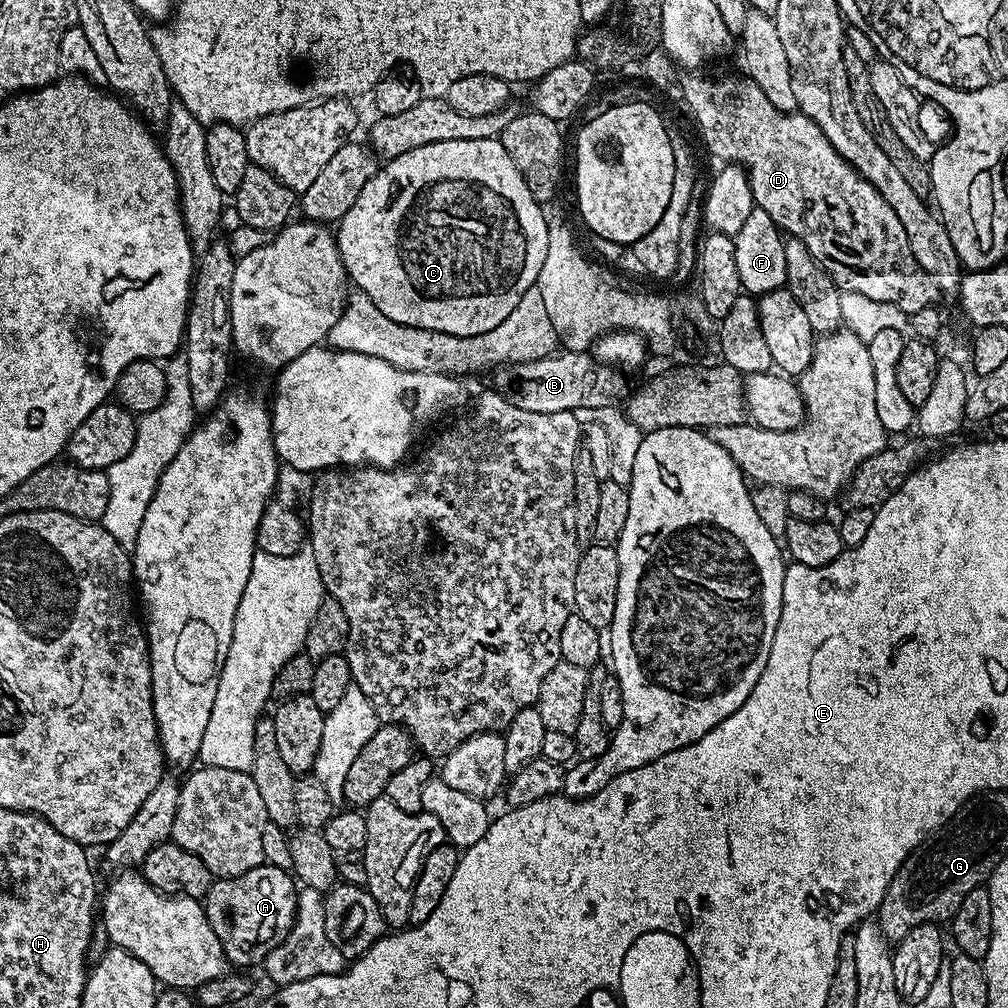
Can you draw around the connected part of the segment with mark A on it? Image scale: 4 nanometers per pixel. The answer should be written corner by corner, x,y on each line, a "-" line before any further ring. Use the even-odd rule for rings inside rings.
263,863
254,870
246,870
246,874
213,879
202,903
229,965
259,965
270,950
279,946
296,917
297,891
298,884
291,871
273,864

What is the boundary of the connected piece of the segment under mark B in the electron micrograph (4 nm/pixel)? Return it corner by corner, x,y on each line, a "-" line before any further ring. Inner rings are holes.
560,350
551,356
538,358
537,361
506,363
497,367
494,374
495,391
505,396
514,406
522,410
534,410
538,414
579,413
580,408
611,408
619,405
630,392
628,380
624,377
627,375
621,369
611,364
601,364
595,355
588,352

